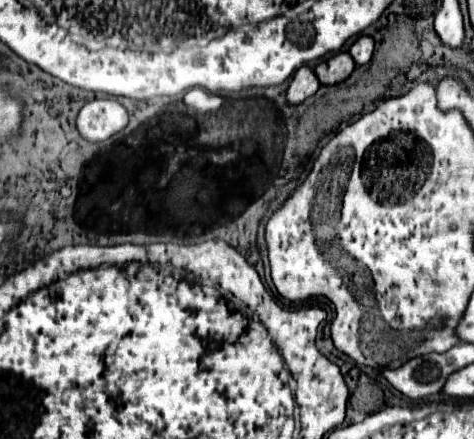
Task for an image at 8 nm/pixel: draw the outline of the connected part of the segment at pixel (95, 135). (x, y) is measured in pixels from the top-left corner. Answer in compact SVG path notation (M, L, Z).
M95 98L89 100L79 116L77 128L79 134L89 142L101 142L117 134L127 126L127 110L113 98Z

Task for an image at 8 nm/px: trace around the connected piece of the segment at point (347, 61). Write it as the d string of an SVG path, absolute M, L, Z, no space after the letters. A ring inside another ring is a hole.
M339 52L315 66L315 74L321 84L339 84L355 70L355 62L349 52Z

